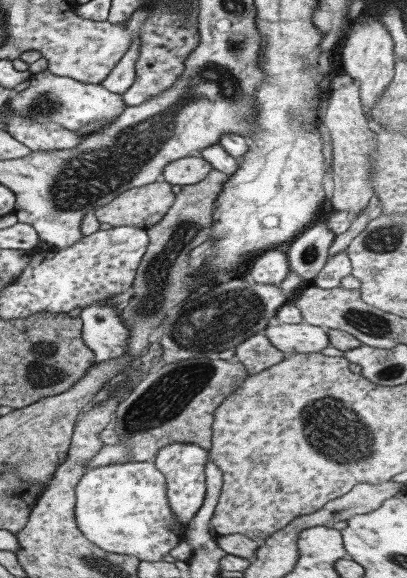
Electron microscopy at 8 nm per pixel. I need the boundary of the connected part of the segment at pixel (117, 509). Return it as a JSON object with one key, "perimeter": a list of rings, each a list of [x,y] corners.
{"perimeter":[[[153,460],[113,463],[86,470],[76,486],[75,518],[79,530],[104,551],[160,561],[176,547],[187,531],[173,512],[165,475]]]}

